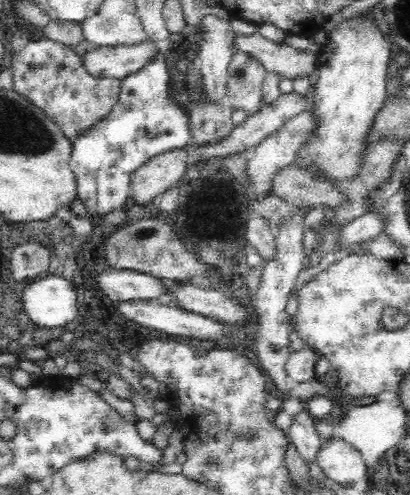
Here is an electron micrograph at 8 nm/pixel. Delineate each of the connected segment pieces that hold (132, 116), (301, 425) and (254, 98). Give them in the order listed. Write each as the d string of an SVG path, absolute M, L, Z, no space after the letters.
M160 53L150 64L148 64L148 66L145 66L142 70L139 70L136 74L128 75L126 78L123 78L118 102L116 102L116 104L112 107L110 114L108 114L106 118L103 118L103 121L100 121L99 125L94 126L93 129L90 129L87 133L79 136L77 141L73 143L70 165L72 165L72 171L74 171L74 175L76 175L76 183L78 183L78 199L80 199L80 202L82 202L82 204L86 207L86 211L88 211L86 219L90 221L90 225L93 228L98 228L98 226L106 226L106 223L104 223L104 216L108 216L108 214L112 214L112 212L116 212L116 210L126 209L126 200L131 197L132 174L134 174L140 166L143 166L146 162L148 162L149 158L162 154L162 152L168 152L178 148L186 148L190 140L190 113L183 106L180 106L180 103L173 95L171 89L170 70L166 67L164 53Z
M307 411L296 414L295 423L290 427L288 435L296 453L303 459L304 464L309 468L318 462L320 452L320 435L314 429L313 421Z
M240 51L230 56L227 73L222 104L230 111L242 110L248 117L256 114L266 104L263 80L267 70L256 58Z

